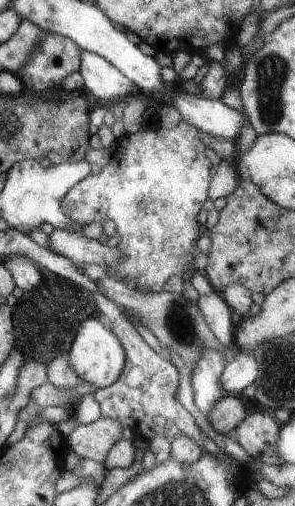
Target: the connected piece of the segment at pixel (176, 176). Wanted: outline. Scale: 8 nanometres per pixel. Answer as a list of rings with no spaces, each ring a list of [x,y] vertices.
[[[178,121],[170,128],[154,126],[153,123],[149,125],[147,129],[141,128],[131,135],[124,134],[117,138],[111,161],[103,165],[98,173],[90,172],[79,183],[75,183],[61,199],[60,208],[65,217],[79,225],[111,219],[115,224],[116,236],[119,237],[115,247],[121,259],[113,267],[104,267],[106,275],[120,277],[120,282],[128,282],[133,287],[146,287],[149,293],[157,293],[171,275],[182,276],[198,253],[196,240],[199,224],[195,217],[208,197],[209,170],[212,166],[203,152],[205,147],[197,129],[189,123]]]

